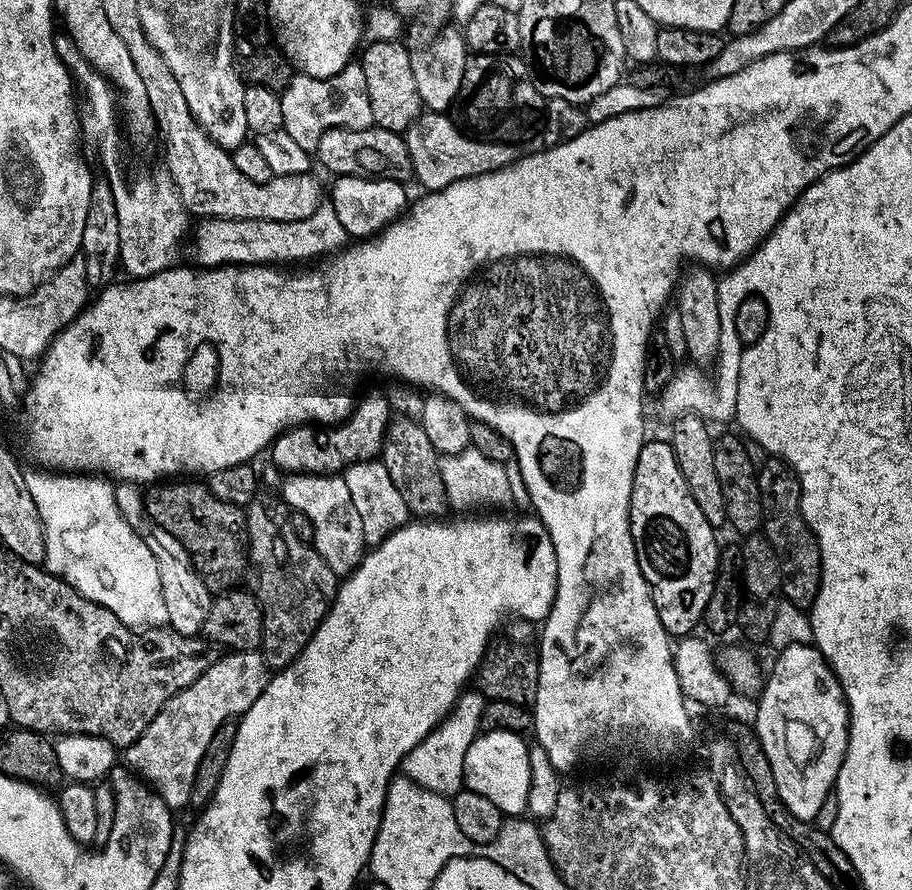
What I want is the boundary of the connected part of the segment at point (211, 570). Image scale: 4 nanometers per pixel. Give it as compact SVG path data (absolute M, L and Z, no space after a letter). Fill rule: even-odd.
M168 482L163 486L149 487L144 492L144 513L158 526L174 534L177 542L188 551L192 565L196 567L196 572L204 580L209 592L230 592L239 585L236 583L243 578L244 568L246 572L250 564L246 551L246 512L241 505L216 498L211 490L200 482Z

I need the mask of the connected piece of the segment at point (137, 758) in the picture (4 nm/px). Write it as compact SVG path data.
M229 651L212 664L190 686L168 699L162 710L142 730L133 744L123 749L127 767L162 798L169 810L191 805L191 791L199 762L214 732L227 720L239 718L261 697L272 677L263 655L255 652Z

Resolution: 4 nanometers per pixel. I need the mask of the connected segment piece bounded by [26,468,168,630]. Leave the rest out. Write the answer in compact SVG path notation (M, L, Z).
M31 469L27 471L26 486L27 490L30 491L30 498L34 498L34 506L38 506L38 518L42 518L42 526L44 527L43 567L51 572L52 575L59 576L61 580L67 582L75 592L80 592L88 600L93 600L95 604L100 604L106 610L113 612L120 621L133 629L147 630L167 625L168 615L166 614L166 602L162 602L162 582L158 578L158 562L154 562L154 554L150 554L146 542L142 542L142 538L129 526L126 518L122 518L122 514L118 510L113 485L102 476L92 474L53 474L45 469L33 469L32 471Z

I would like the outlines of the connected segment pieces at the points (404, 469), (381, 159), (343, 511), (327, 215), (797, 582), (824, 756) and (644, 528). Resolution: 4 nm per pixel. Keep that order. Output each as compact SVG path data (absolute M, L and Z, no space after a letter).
M396 418L389 423L382 461L413 517L440 518L446 511L448 496L439 470L440 459L430 446L430 438L426 438L426 430L415 419Z
M331 128L329 132L322 134L314 156L318 164L332 172L333 177L365 175L369 178L408 182L408 179L411 181L414 176L407 139L401 133L385 128Z
M292 474L284 484L283 503L293 512L306 514L310 518L312 539L316 553L330 566L337 577L344 578L360 565L366 555L362 521L358 518L357 507L350 498L349 487L343 475L313 476L311 474Z
M321 202L310 218L274 222L273 220L214 220L204 218L191 229L186 240L188 256L197 268L223 268L226 264L262 264L292 266L295 260L312 260L327 252L343 249L349 243L348 232L338 222L331 202Z
M779 458L759 465L756 481L762 502L762 535L768 539L780 567L780 590L783 599L797 608L811 609L816 602L822 579L822 557L815 534L808 528L800 505L800 479Z
M794 643L792 646L781 649L777 654L777 658L772 666L772 670L768 676L765 677L763 686L759 693L758 706L756 708L756 724L754 723L754 731L756 737L760 740L762 750L766 754L766 758L770 762L770 770L774 770L774 782L776 789L780 795L780 802L788 807L790 814L796 815L798 818L807 820L809 822L815 821L815 816L819 814L824 808L824 803L829 803L830 797L833 795L836 779L838 778L838 770L844 761L844 755L848 749L848 726L850 723L850 711L848 709L848 701L844 699L843 687L836 677L834 670L832 670L829 661L825 660L824 655L815 645L804 643Z
M645 439L640 448L638 462L634 470L634 482L628 507L630 534L634 538L638 566L652 590L652 601L658 610L658 618L662 618L662 626L669 637L679 638L697 631L703 621L704 611L710 602L710 594L716 585L718 571L718 547L716 548L717 529L706 522L702 510L698 510L698 502L690 494L686 486L686 478L682 478L682 470L678 466L678 458L674 458L674 450L667 439Z

